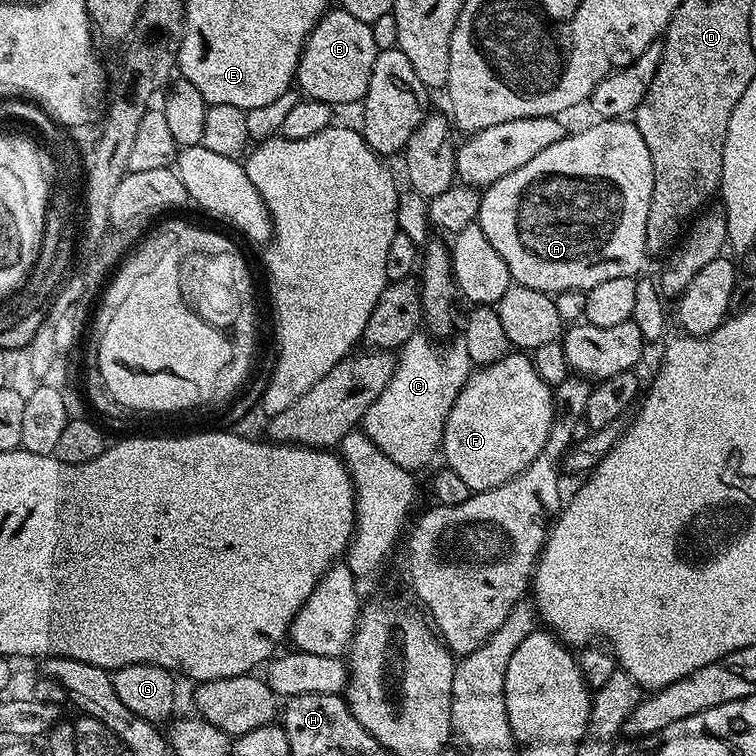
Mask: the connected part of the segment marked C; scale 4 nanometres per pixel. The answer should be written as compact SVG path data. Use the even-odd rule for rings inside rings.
M421 330L398 349L396 369L382 394L374 398L370 410L366 410L362 421L362 431L374 442L375 446L408 472L415 473L416 468L424 468L432 459L437 459L444 443L444 427L446 418L462 390L462 386L468 381L474 371L472 360L466 354L466 346L463 342L448 344L439 352L435 348L433 337L427 331Z

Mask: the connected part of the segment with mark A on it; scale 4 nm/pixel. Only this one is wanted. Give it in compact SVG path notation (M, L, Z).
M625 118L622 120L600 120L598 126L600 128L584 128L577 136L572 134L565 134L560 139L559 144L550 146L542 154L530 158L530 162L526 162L526 166L522 166L518 170L514 170L512 176L506 178L498 178L496 184L492 184L480 197L480 214L478 223L483 232L488 233L490 238L490 246L494 246L498 250L498 254L504 256L506 266L512 271L513 281L519 282L522 286L530 286L531 288L543 288L545 290L559 290L562 288L583 288L585 290L598 286L598 282L606 282L606 278L626 278L636 274L640 268L640 256L647 257L649 255L648 247L646 246L646 214L648 213L648 193L654 190L654 170L650 167L648 162L648 151L646 150L646 142L638 134L638 126L633 123L631 119Z

